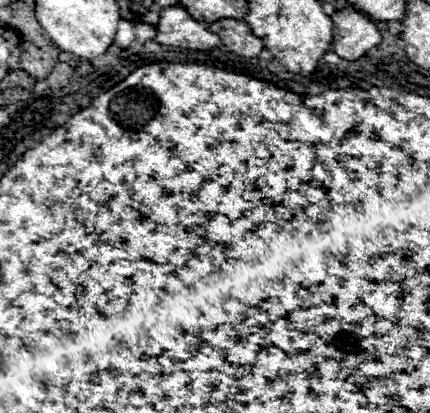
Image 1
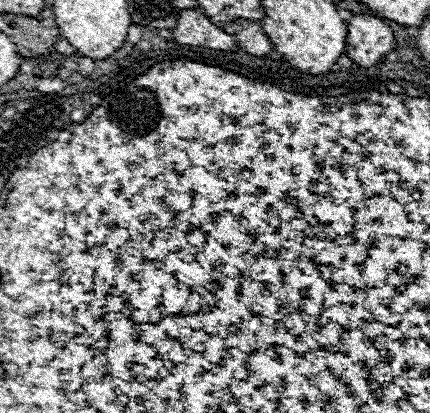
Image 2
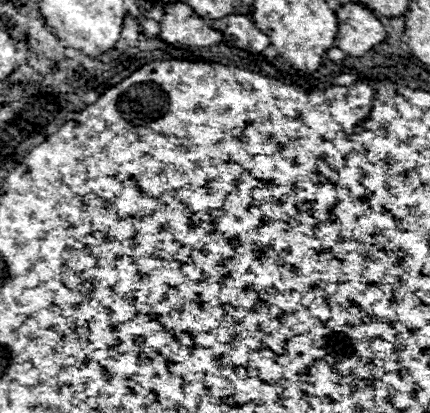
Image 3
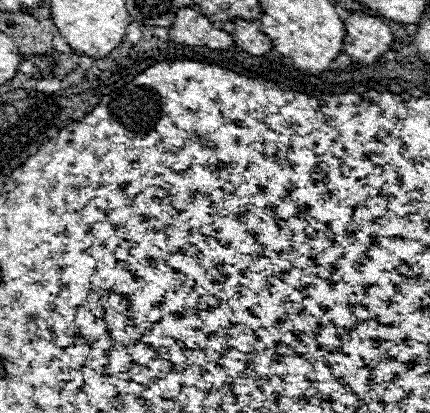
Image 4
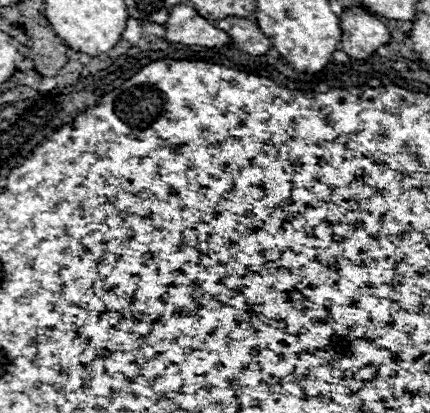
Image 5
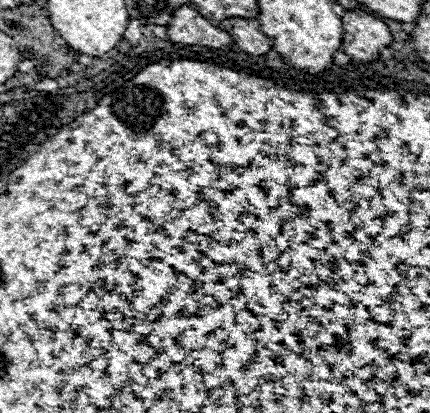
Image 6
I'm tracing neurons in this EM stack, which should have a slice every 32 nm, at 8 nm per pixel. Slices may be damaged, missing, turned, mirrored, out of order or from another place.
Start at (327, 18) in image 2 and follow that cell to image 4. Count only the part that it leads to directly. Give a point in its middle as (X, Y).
(299, 17)

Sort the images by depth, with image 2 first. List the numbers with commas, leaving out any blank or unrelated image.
2, 4, 6, 5, 1, 3

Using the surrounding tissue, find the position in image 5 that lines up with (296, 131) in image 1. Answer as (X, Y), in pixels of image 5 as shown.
(303, 128)

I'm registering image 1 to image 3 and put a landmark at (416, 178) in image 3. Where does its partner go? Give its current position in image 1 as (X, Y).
(410, 183)

